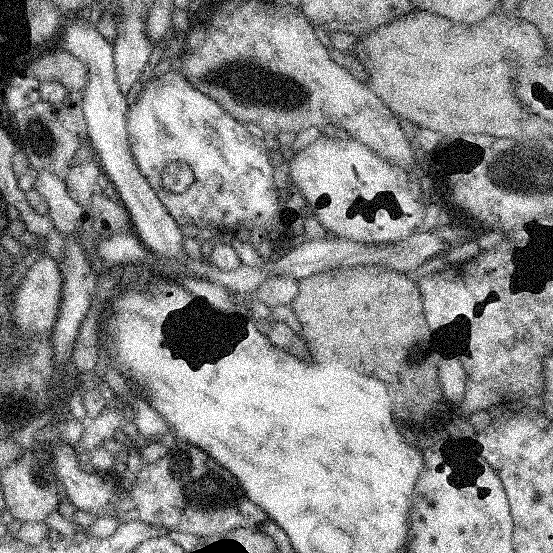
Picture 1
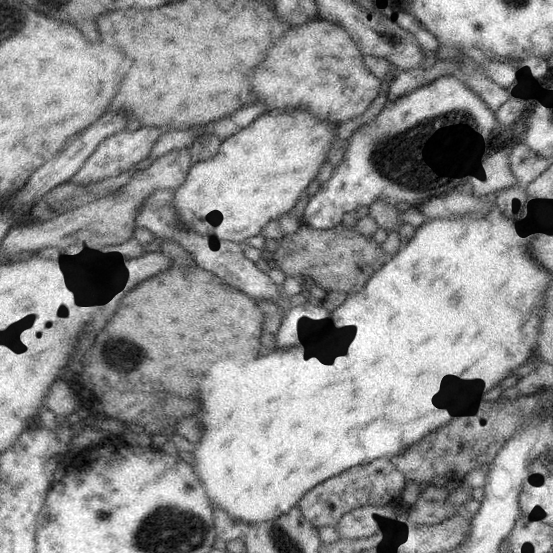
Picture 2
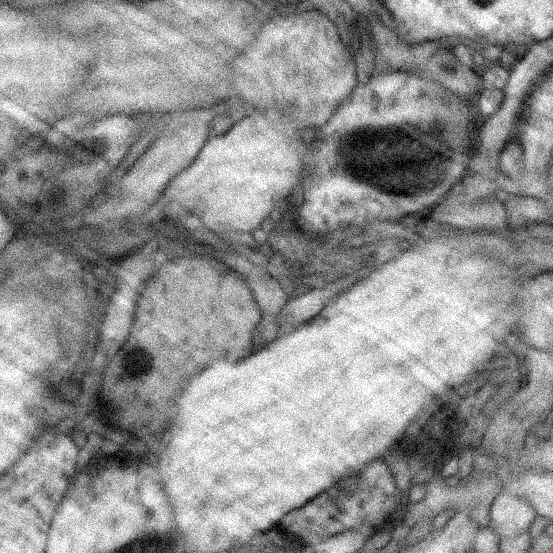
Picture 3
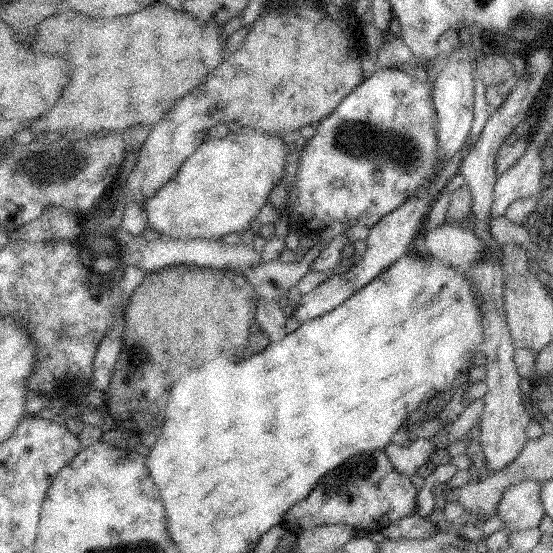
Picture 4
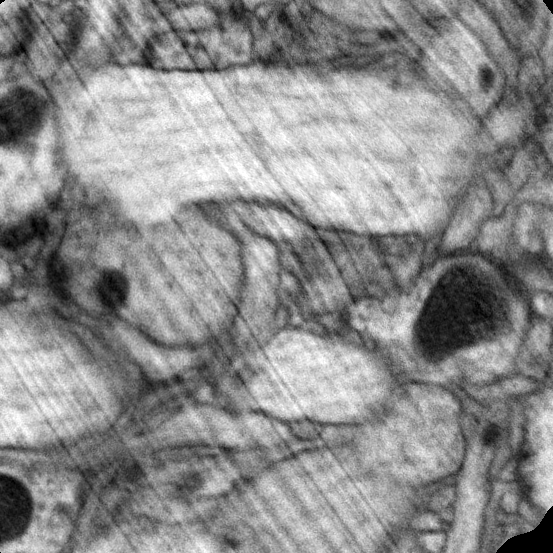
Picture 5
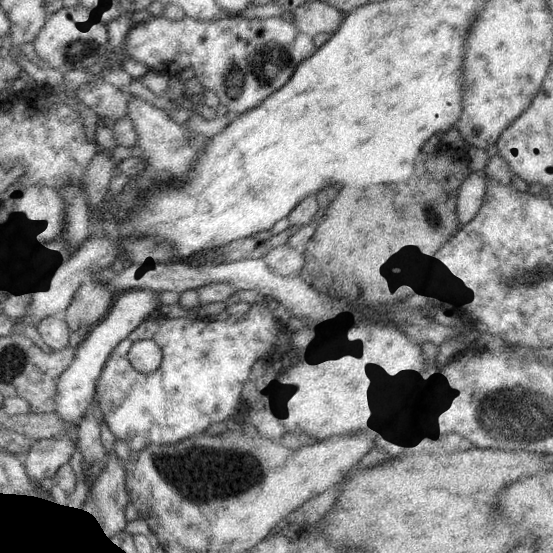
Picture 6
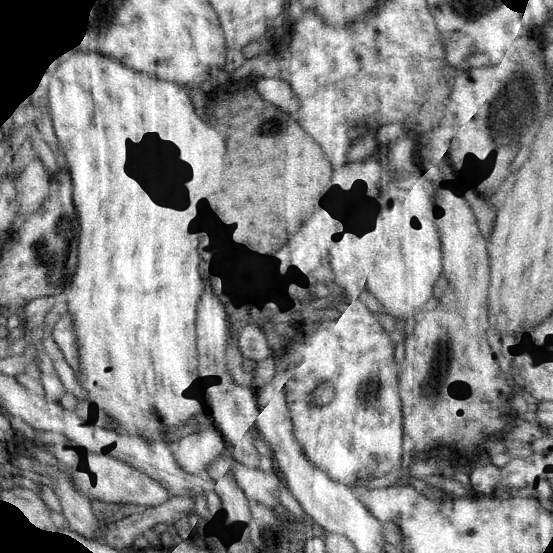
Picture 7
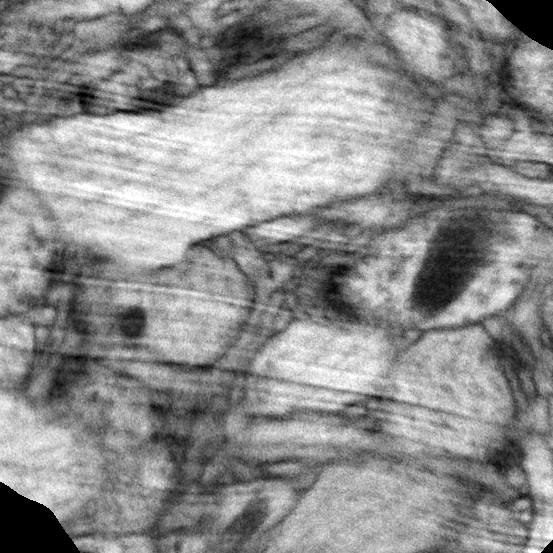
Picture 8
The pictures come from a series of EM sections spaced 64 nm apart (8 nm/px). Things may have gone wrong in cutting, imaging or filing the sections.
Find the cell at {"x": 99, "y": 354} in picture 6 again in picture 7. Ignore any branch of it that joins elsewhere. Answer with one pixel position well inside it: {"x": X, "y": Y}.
{"x": 334, "y": 509}

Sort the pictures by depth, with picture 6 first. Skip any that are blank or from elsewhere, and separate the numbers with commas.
6, 1, 7, 4, 8, 3, 5, 2

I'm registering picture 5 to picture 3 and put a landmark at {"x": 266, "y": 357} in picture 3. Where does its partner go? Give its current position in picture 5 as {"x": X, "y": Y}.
{"x": 207, "y": 192}

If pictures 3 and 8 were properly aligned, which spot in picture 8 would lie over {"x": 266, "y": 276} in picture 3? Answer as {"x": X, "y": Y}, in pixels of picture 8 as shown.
{"x": 267, "y": 279}

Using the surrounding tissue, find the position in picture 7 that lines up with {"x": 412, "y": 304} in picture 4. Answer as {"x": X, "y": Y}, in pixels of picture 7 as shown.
{"x": 160, "y": 395}

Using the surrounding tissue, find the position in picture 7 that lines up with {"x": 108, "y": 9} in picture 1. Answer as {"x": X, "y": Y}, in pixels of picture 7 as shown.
{"x": 417, "y": 542}

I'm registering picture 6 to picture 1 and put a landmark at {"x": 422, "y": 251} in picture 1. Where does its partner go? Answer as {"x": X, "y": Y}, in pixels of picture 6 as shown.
{"x": 419, "y": 324}

